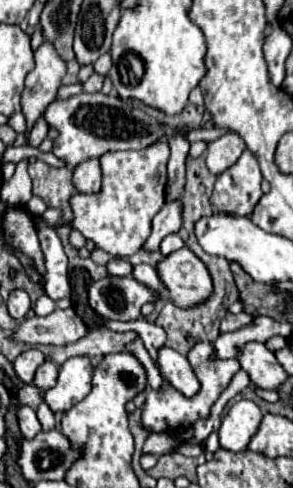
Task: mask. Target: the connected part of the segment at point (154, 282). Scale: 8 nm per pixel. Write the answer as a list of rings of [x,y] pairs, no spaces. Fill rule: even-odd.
[[[148,264],[134,266],[132,276],[134,276],[138,282],[142,282],[144,286],[148,286],[148,288],[152,288],[152,290],[160,292],[160,294],[164,294],[164,292],[166,292],[166,288],[164,288],[164,284],[162,284],[162,280],[160,280],[160,276],[158,276],[156,268],[152,268],[152,266],[148,266]]]

